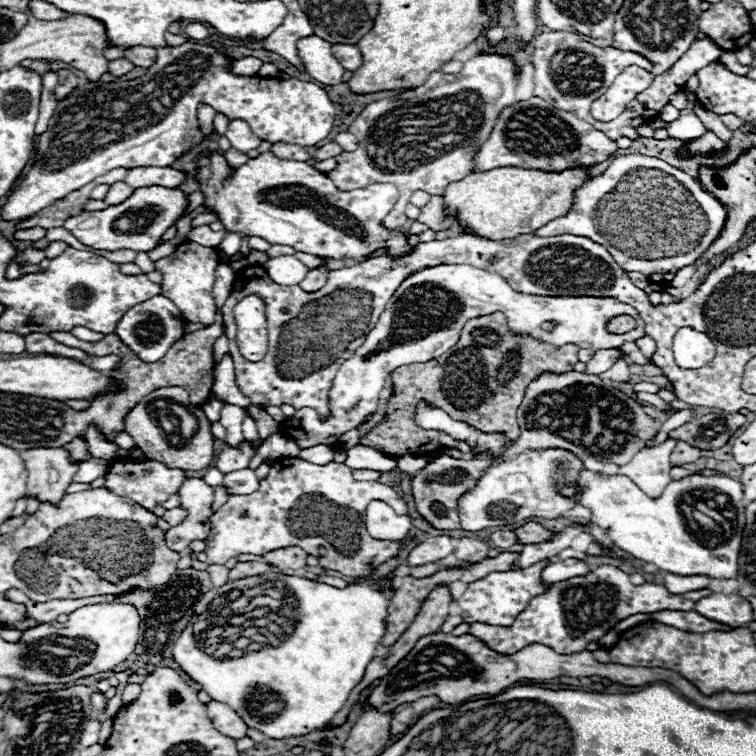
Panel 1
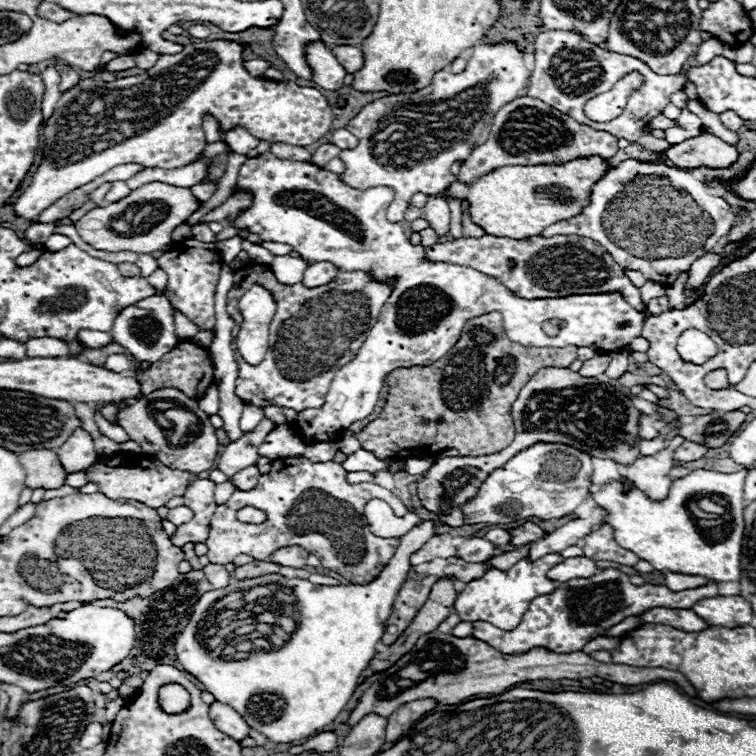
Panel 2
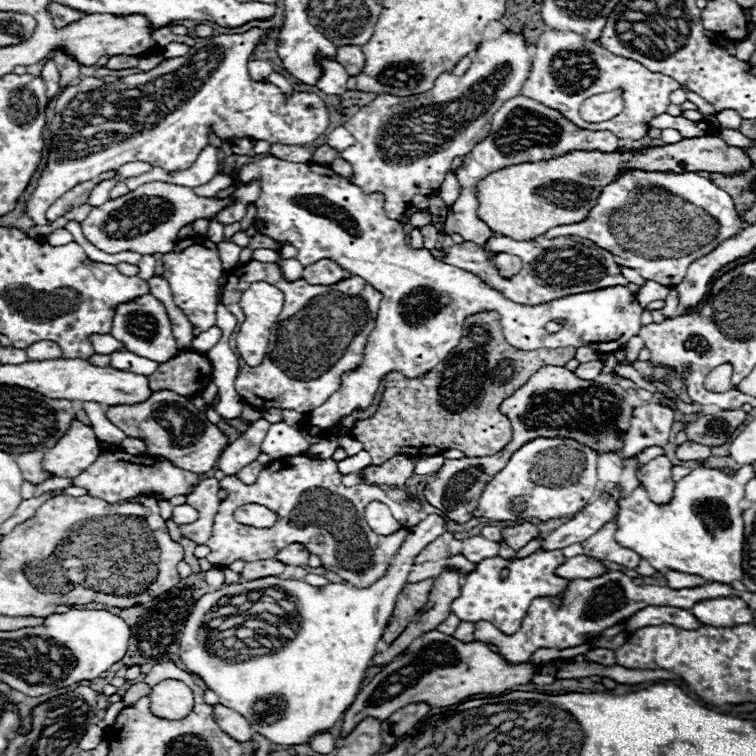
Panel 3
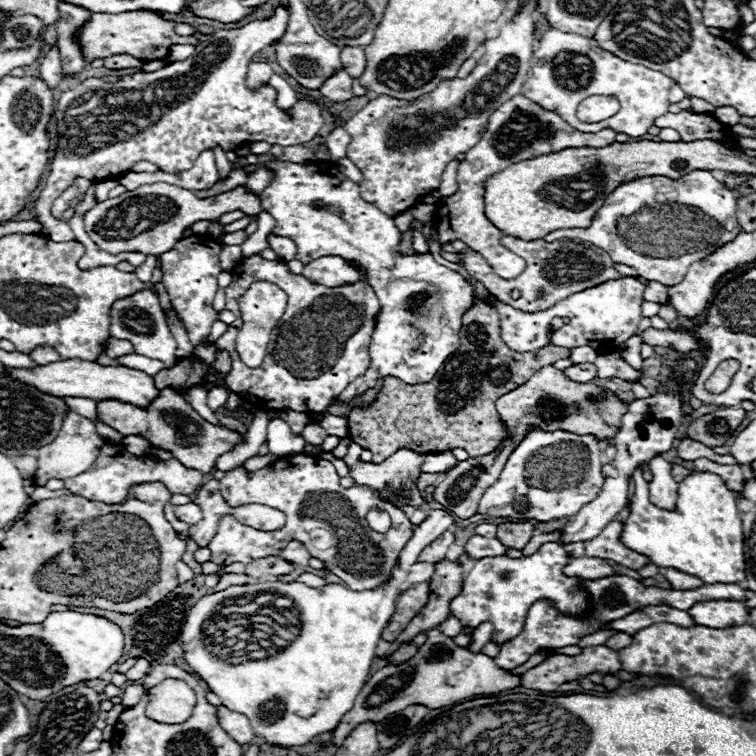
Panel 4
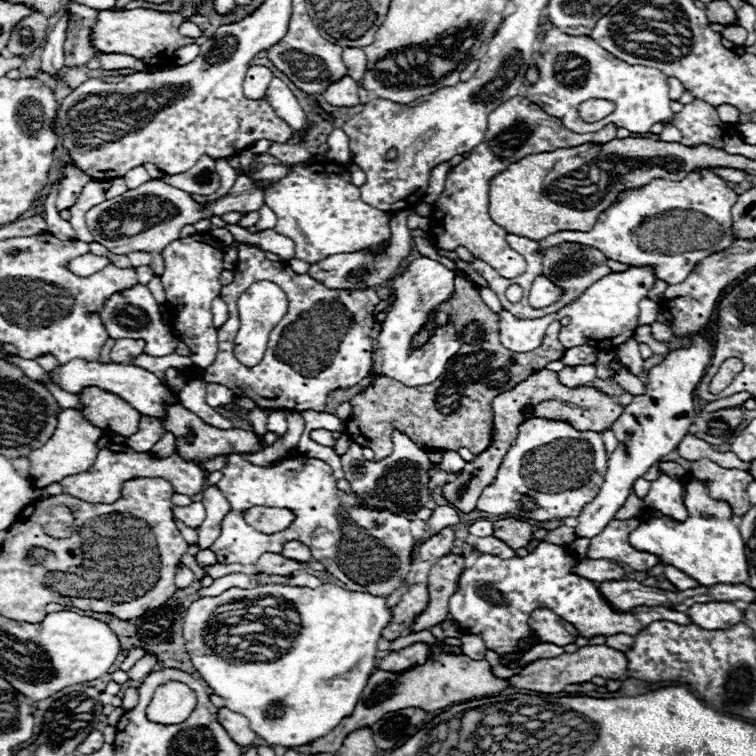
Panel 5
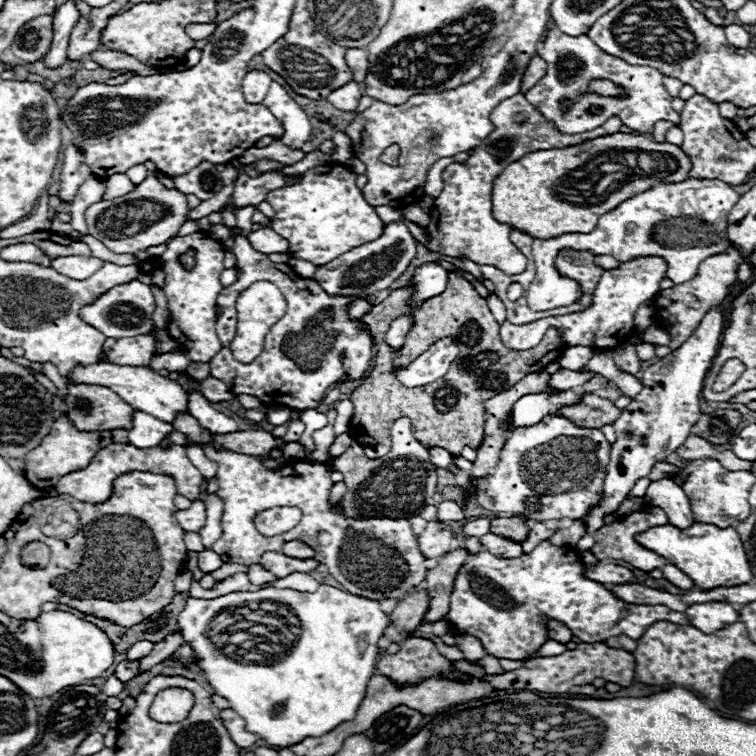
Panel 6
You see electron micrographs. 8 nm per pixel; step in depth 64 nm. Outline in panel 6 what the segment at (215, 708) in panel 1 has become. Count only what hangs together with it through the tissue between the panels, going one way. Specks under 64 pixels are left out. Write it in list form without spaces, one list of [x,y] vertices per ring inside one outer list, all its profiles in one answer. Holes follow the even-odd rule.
[[[226,708],[226,710],[220,712],[220,718],[222,718],[226,730],[230,732],[232,740],[234,740],[240,748],[254,746],[254,742],[258,740],[258,736],[256,736],[254,732],[248,732],[248,730],[246,730],[246,722],[244,722],[242,716],[238,716],[236,712],[232,712],[230,708]]]

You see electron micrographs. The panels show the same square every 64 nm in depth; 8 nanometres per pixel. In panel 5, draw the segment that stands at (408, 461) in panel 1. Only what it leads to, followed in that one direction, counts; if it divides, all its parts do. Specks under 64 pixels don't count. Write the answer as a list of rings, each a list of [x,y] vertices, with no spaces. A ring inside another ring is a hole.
[[[442,452],[442,460],[440,462],[430,462],[432,468],[440,468],[444,472],[460,472],[465,464],[466,461],[457,452]]]

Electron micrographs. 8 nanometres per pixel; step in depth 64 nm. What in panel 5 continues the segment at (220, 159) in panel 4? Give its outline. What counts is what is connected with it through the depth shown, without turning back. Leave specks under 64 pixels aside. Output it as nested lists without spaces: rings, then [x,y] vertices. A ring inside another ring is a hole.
[[[216,160],[216,172],[220,176],[220,188],[208,198],[208,202],[224,196],[234,186],[234,180],[236,180],[236,170],[228,164],[228,160]]]

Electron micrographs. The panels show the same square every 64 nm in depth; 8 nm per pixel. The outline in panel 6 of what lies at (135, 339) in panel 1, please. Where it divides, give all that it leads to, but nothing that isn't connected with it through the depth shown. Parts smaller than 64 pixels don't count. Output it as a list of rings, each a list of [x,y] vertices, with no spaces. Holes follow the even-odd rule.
[[[132,280],[128,284],[122,284],[120,288],[112,288],[112,292],[106,292],[106,296],[100,296],[100,300],[96,300],[92,306],[82,308],[80,316],[82,316],[82,320],[88,320],[88,324],[92,324],[94,328],[102,330],[106,338],[116,338],[118,340],[118,338],[148,334],[148,336],[154,336],[158,340],[158,344],[156,344],[158,354],[172,352],[174,348],[178,348],[178,342],[172,340],[168,330],[152,332],[154,310],[156,310],[156,302],[154,302],[154,296],[150,292],[150,286],[142,284],[140,280]]]

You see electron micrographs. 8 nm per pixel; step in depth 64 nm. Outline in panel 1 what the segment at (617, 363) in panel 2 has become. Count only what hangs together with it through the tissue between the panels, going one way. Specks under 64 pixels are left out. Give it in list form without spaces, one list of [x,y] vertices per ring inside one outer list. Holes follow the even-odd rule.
[[[622,356],[612,368],[608,368],[606,372],[602,372],[600,378],[602,378],[602,380],[604,380],[604,378],[610,378],[610,380],[614,380],[614,382],[630,382],[630,372],[628,372],[628,366],[626,366],[626,362],[624,362],[624,356]]]

